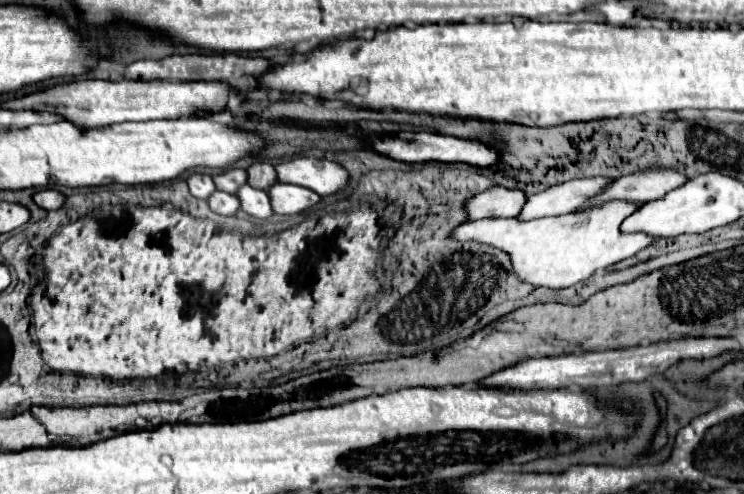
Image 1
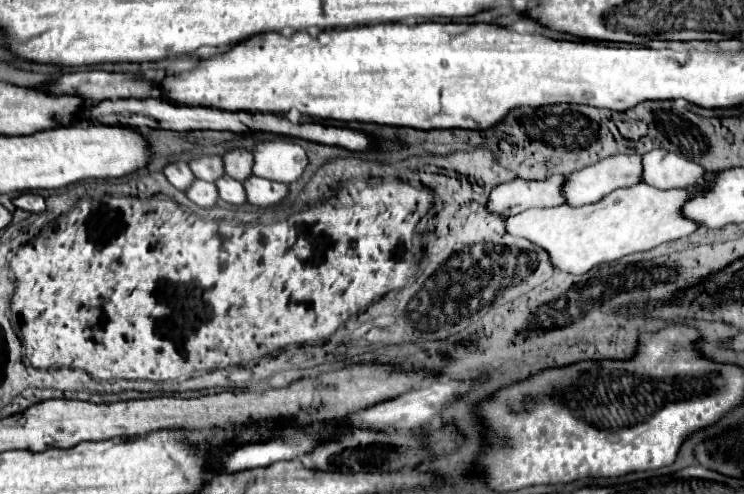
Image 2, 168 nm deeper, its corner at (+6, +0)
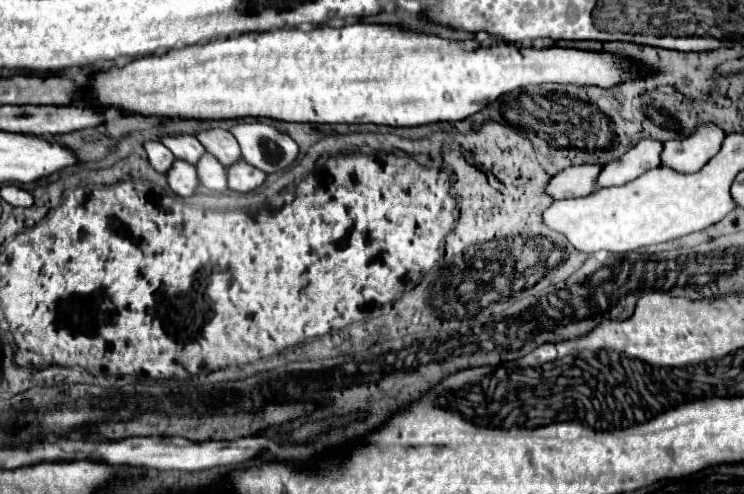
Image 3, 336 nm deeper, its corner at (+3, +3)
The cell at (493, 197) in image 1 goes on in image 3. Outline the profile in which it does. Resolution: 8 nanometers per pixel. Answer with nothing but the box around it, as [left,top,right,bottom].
[546,165,600,199]

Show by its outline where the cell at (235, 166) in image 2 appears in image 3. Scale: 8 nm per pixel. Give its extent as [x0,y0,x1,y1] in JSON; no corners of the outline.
[196,129,240,167]

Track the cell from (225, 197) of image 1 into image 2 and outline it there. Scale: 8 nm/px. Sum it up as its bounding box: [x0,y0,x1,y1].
[187,180,219,208]

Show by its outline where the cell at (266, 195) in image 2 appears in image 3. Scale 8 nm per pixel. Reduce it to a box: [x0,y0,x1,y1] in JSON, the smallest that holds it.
[228,159,266,193]

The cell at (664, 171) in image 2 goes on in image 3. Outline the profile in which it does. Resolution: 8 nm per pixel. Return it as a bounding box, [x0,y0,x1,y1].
[662,123,726,171]

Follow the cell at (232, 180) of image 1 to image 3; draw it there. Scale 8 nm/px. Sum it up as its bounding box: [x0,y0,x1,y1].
[160,135,206,163]

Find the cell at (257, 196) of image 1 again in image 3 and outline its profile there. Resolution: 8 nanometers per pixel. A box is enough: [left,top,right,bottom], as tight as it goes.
[196,153,228,193]

